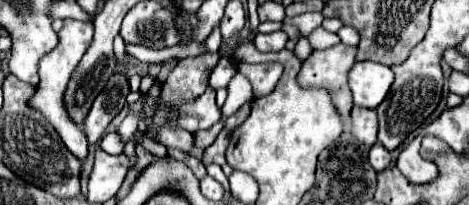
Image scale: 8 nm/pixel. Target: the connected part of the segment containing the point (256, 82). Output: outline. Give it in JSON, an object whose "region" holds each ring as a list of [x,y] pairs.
{"region":[[[238,62],[236,70],[250,80],[256,98],[270,94],[282,76],[280,64],[244,64],[244,62]]]}

